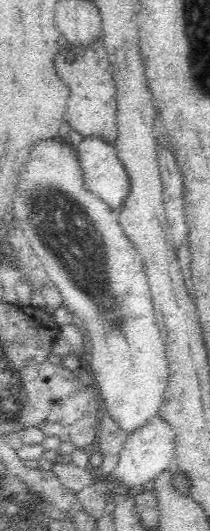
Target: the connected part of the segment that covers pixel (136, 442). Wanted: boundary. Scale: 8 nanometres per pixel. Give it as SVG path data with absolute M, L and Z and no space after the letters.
M158 417L151 419L151 423L132 431L120 451L120 459L114 473L109 479L110 487L119 486L131 492L141 491L142 487L151 479L155 479L161 471L171 469L174 465L175 432L171 426Z

